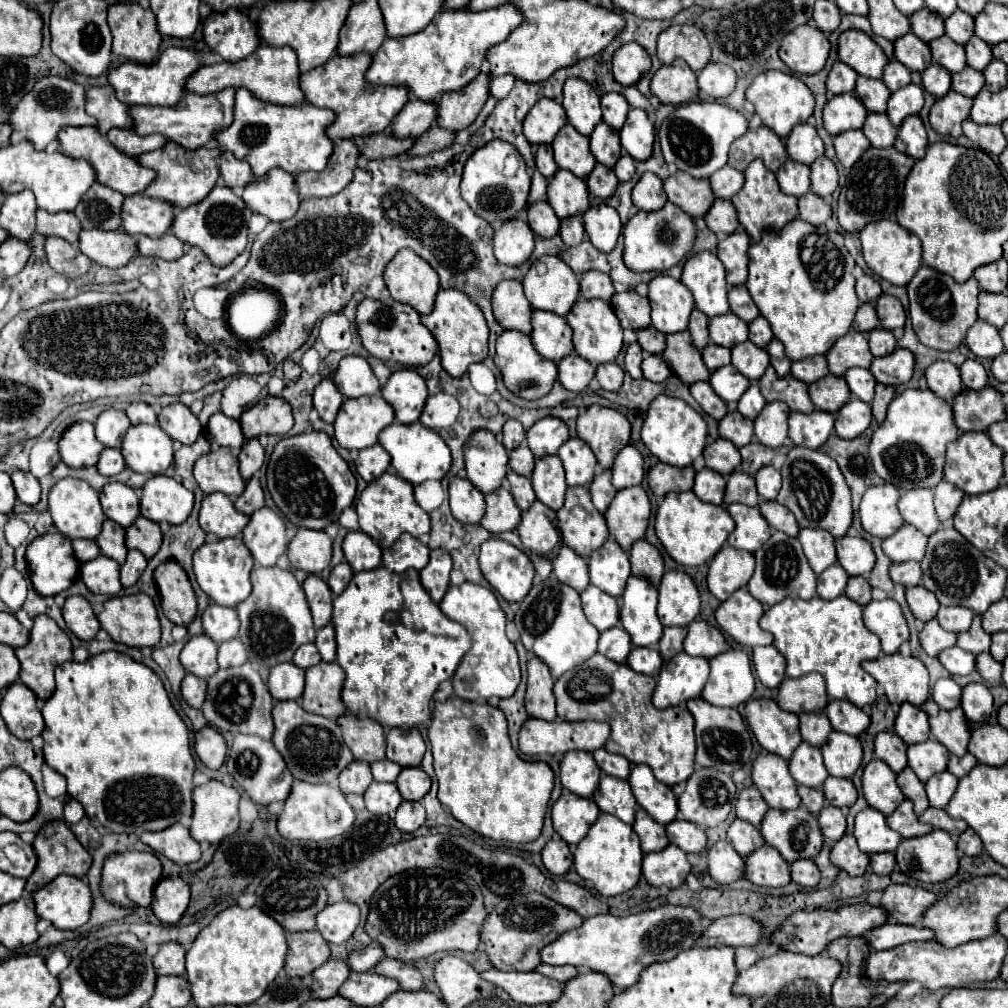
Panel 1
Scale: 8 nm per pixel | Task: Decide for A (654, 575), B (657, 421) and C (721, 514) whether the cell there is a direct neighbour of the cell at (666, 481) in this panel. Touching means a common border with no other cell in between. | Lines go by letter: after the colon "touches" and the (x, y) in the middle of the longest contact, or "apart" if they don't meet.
A: apart
B: touches (673, 465)
C: touches (677, 491)

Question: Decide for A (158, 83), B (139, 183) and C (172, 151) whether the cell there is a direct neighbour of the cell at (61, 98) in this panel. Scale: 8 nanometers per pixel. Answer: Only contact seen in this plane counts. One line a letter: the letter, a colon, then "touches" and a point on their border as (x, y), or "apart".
A: apart
B: touches (74, 125)
C: apart

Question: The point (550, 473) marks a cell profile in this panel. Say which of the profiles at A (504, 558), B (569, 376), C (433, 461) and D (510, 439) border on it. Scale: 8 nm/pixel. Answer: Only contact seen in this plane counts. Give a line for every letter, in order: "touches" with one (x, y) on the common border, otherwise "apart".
A: apart
B: apart
C: apart
D: apart

